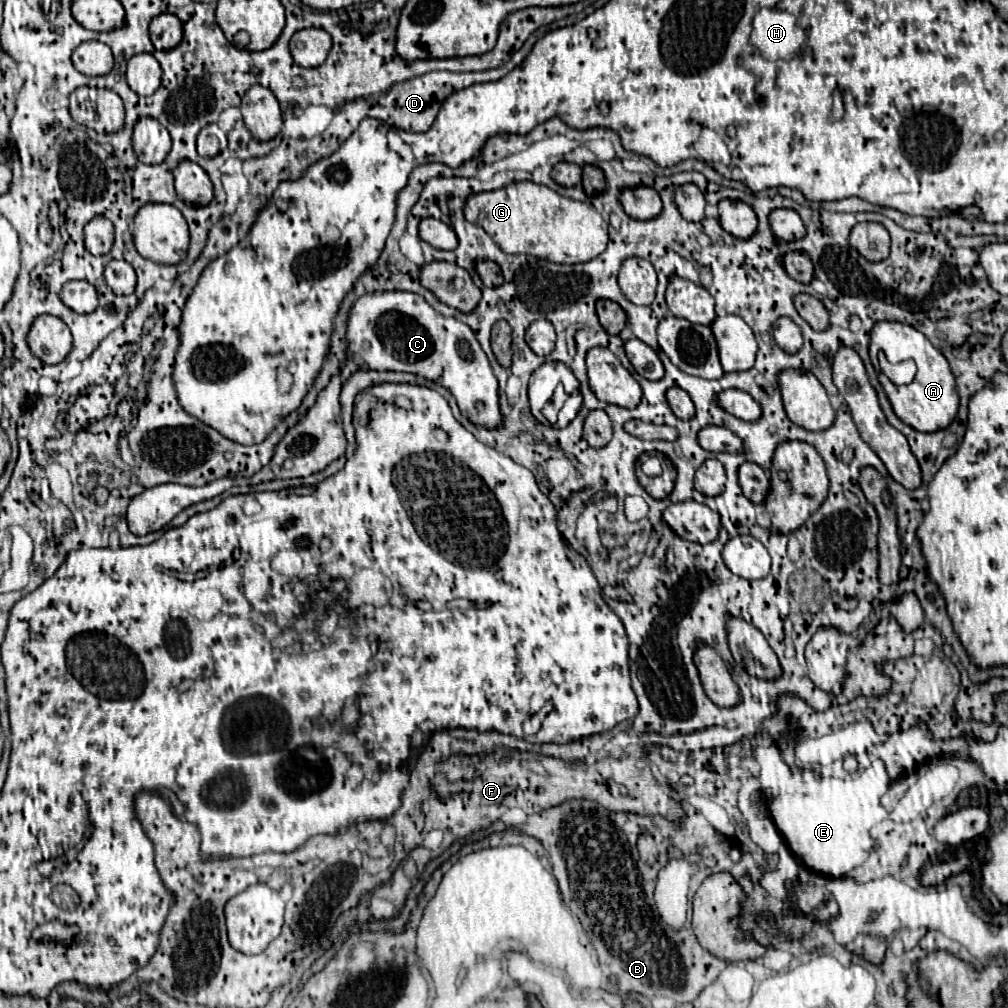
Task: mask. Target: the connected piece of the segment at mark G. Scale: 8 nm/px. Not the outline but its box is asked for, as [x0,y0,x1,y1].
[464,181,608,263]

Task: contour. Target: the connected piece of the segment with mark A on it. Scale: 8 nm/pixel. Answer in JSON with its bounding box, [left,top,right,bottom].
[870,321,958,433]

